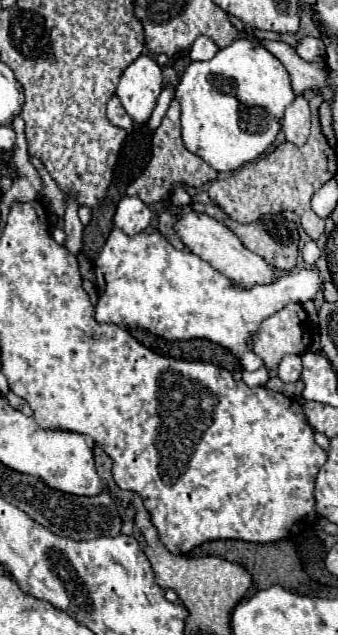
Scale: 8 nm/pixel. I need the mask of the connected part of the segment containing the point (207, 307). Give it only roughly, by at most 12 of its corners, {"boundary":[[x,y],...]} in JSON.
{"boundary":[[115,227],[93,265],[97,323],[209,339],[247,371],[261,321],[321,275],[235,289],[159,231]]}

